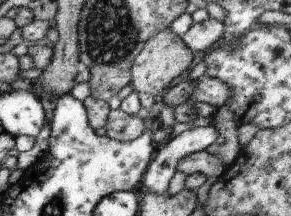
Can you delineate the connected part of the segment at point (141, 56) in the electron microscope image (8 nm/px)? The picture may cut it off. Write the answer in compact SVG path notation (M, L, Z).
M165 28L159 30L151 36L139 50L136 58L130 67L130 82L132 92L144 92L152 96L158 94L163 88L170 86L170 80L178 76L183 70L188 70L188 65L192 62L193 52L184 44L184 41L172 29Z

